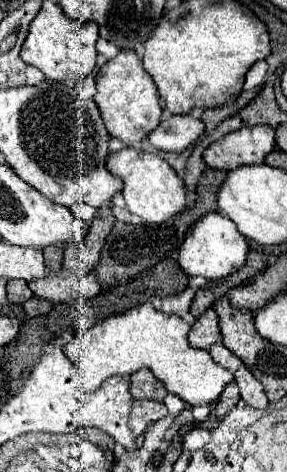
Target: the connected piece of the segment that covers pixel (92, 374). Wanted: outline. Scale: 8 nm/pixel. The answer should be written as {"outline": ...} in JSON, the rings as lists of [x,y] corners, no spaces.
{"outline":[[[142,303],[82,331],[66,345],[64,351],[74,367],[86,377],[86,393],[96,391],[112,375],[128,377],[146,367],[170,393],[178,395],[188,405],[214,405],[224,387],[234,381],[234,375],[230,375],[230,371],[224,367],[218,367],[218,363],[214,363],[206,351],[190,347],[186,339],[188,331],[190,325],[180,317],[164,315],[162,311],[156,311],[152,303]]]}

